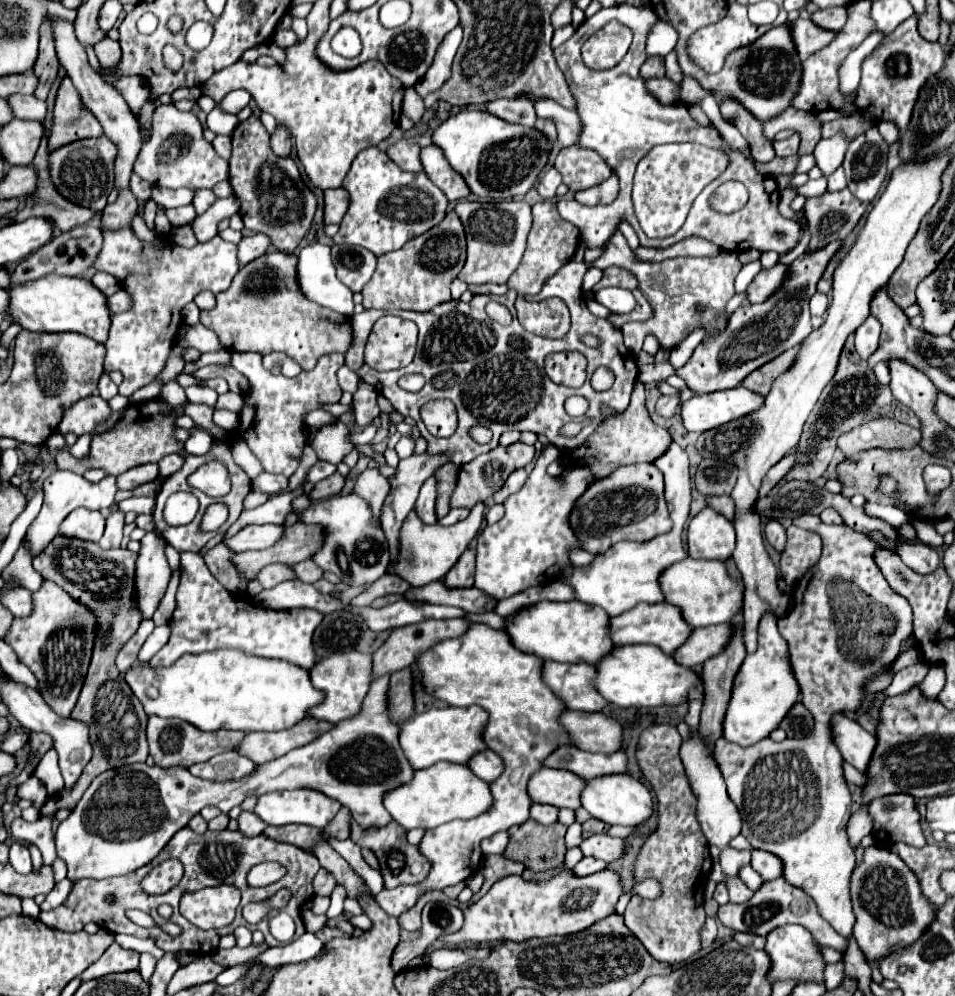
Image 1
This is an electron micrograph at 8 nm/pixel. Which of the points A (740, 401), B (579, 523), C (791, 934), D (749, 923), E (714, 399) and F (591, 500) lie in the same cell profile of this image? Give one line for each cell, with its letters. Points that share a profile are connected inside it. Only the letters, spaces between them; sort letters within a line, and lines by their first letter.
A E
B F
C
D

